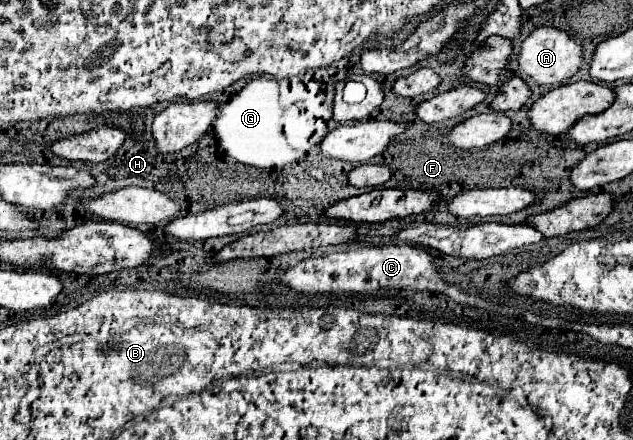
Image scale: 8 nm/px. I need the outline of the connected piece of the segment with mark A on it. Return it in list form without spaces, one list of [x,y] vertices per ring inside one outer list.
[[[538,27],[522,43],[520,73],[532,77],[536,83],[542,85],[564,85],[578,73],[582,59],[584,59],[584,49],[578,43],[574,43],[568,37],[568,33],[554,27]]]

